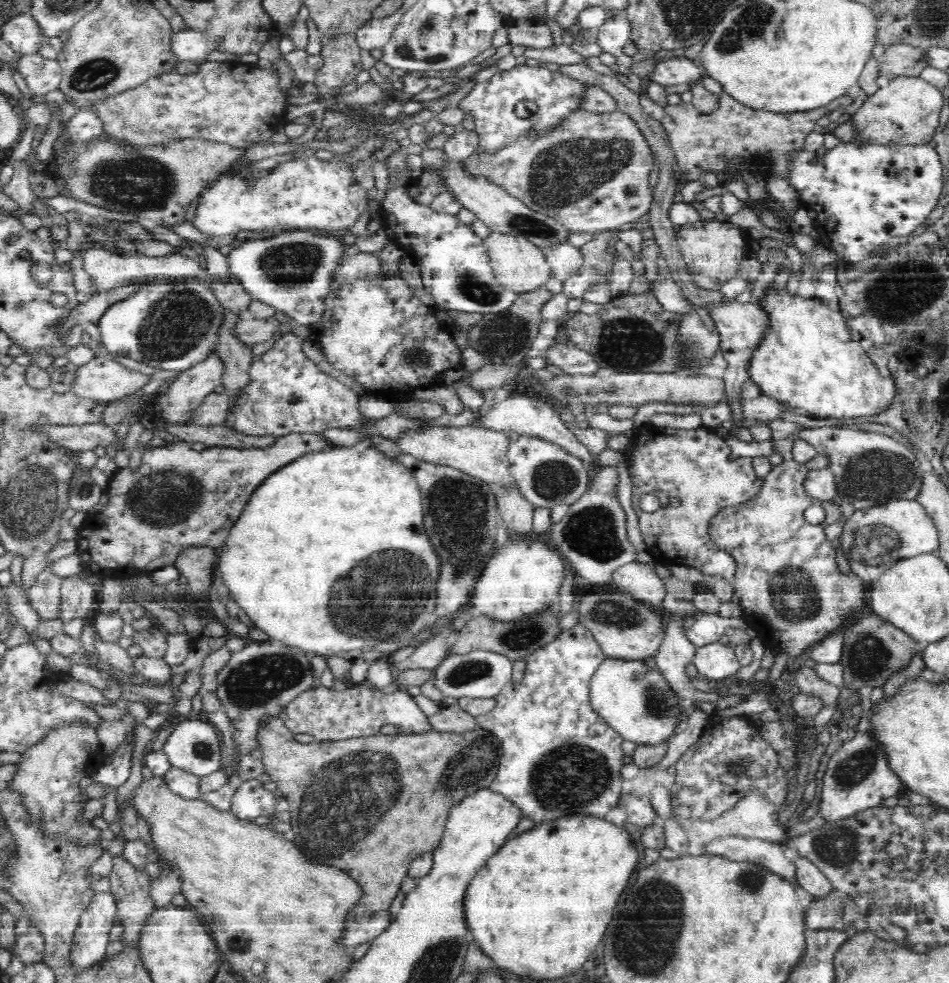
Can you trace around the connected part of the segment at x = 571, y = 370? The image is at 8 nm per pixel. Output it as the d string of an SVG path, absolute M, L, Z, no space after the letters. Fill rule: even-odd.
M555 343L547 350L545 358L568 375L590 376L604 372L592 355L569 343Z

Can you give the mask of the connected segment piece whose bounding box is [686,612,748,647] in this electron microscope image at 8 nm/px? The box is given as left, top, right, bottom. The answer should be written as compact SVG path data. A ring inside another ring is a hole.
M702 612L686 616L686 631L690 639L702 647L718 642L727 627L745 630L748 625L741 617L724 618Z

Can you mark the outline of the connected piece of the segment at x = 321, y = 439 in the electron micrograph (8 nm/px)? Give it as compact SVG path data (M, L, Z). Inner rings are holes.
M292 432L284 436L274 437L274 442L268 444L268 446L256 446L250 448L234 448L234 447L210 447L202 451L196 451L189 447L185 441L182 440L169 440L167 444L156 447L146 447L141 459L141 465L136 471L129 470L129 467L118 469L118 471L109 479L109 486L106 489L106 493L109 494L110 500L107 507L94 515L93 517L88 513L88 520L82 524L77 531L77 553L84 562L84 568L89 570L98 579L104 578L104 576L113 576L114 578L132 578L133 576L149 574L153 570L156 570L162 566L172 565L174 558L182 552L188 546L194 546L194 544L205 544L210 547L222 547L234 526L236 520L240 516L246 503L253 493L261 486L271 474L274 474L277 470L280 470L283 466L294 462L297 458L304 456L308 453L323 451L326 449L335 449L336 444L326 440L323 432Z

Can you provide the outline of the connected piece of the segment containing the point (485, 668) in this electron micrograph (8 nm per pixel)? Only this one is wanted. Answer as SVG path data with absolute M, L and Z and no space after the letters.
M472 650L466 654L448 655L435 669L434 683L448 697L496 697L513 682L514 660L491 650Z

